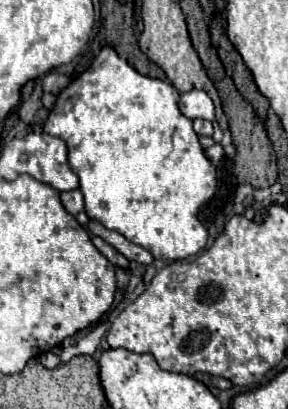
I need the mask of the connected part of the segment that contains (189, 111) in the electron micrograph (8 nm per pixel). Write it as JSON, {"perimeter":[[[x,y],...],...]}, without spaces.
{"perimeter":[[[190,90],[180,96],[180,112],[188,118],[214,120],[214,102],[204,90]]]}

